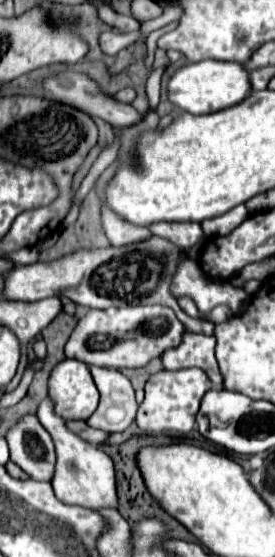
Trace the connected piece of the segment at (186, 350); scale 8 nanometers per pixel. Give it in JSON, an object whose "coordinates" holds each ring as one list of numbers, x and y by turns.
{"coordinates":[[185,332,183,340,177,348,165,350,159,360,165,370,179,370,179,368,191,368,197,366,205,370,209,380,213,382,215,388,223,386,223,378,215,360,215,338,207,334,195,334,195,332]]}

